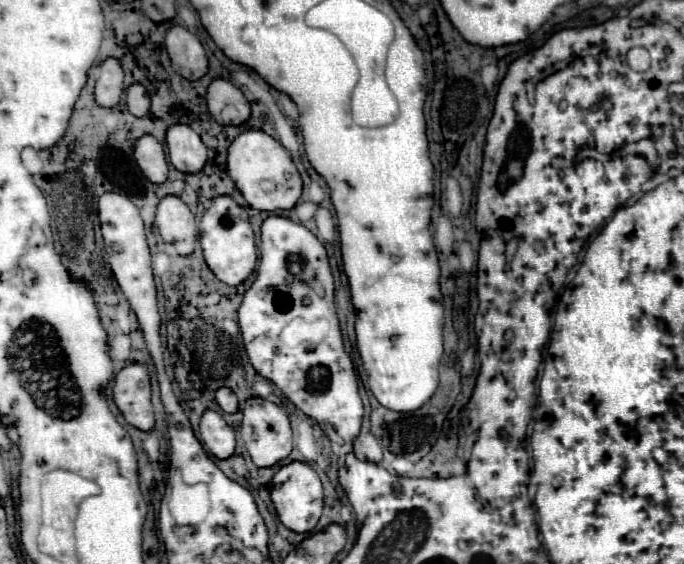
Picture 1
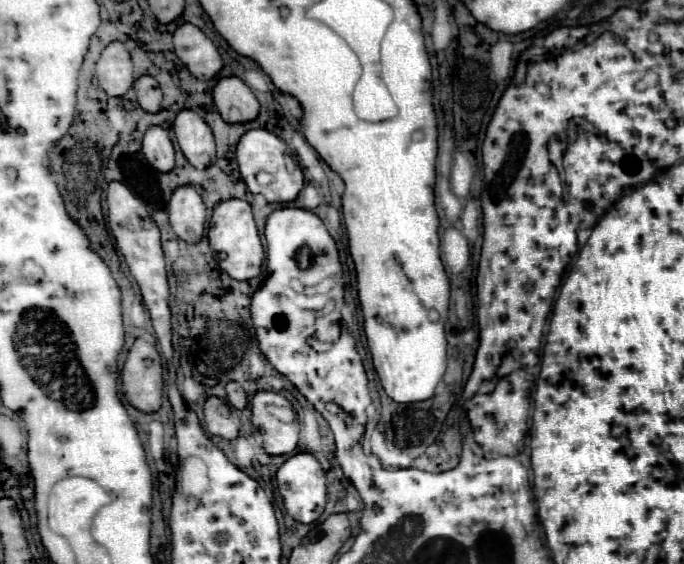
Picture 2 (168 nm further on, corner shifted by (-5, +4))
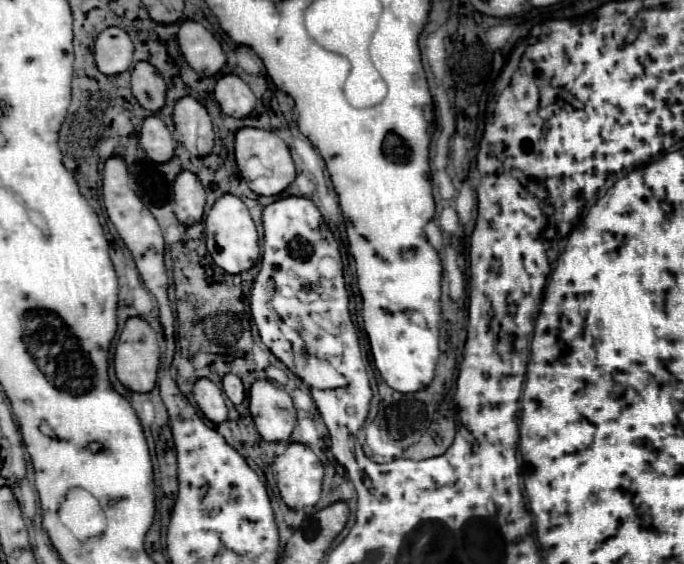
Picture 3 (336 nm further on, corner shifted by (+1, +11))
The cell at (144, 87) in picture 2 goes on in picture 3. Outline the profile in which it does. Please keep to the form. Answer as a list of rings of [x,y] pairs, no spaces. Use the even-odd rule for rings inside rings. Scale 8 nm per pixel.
[[[141,61],[135,65],[131,75],[131,89],[141,107],[159,111],[165,103],[165,81],[149,63]]]

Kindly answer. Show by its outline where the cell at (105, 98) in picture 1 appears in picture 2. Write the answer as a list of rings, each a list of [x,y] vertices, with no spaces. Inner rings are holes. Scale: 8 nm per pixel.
[[[115,40],[105,46],[97,62],[97,78],[109,96],[123,96],[133,86],[133,62],[123,42]]]

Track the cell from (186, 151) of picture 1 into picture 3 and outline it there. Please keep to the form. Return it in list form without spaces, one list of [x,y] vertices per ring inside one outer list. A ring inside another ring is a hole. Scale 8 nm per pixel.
[[[183,97],[173,109],[173,123],[183,147],[193,157],[205,157],[213,149],[213,125],[205,107],[193,99]]]

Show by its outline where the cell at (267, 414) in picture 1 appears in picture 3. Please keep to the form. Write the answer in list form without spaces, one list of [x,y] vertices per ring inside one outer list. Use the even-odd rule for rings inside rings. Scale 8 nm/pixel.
[[[255,381],[251,385],[249,411],[265,441],[287,441],[297,423],[289,393],[271,381]]]

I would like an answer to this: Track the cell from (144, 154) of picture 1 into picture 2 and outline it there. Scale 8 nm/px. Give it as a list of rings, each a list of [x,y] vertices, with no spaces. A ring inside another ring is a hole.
[[[151,126],[143,138],[143,154],[147,162],[159,172],[169,172],[175,166],[175,150],[167,130],[161,126]]]

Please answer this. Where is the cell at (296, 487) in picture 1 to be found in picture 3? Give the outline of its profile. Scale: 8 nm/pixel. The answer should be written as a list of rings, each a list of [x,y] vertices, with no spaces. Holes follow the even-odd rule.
[[[289,443],[285,453],[277,455],[271,467],[287,507],[303,509],[319,501],[323,465],[307,445]]]

